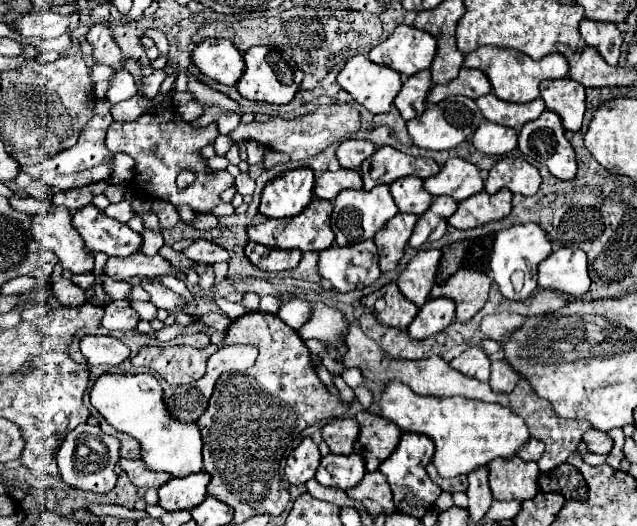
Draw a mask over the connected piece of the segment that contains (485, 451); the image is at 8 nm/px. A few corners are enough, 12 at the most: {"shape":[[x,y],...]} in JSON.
{"shape":[[386,385],[380,415],[434,441],[440,477],[512,459],[530,439],[500,403]]}

